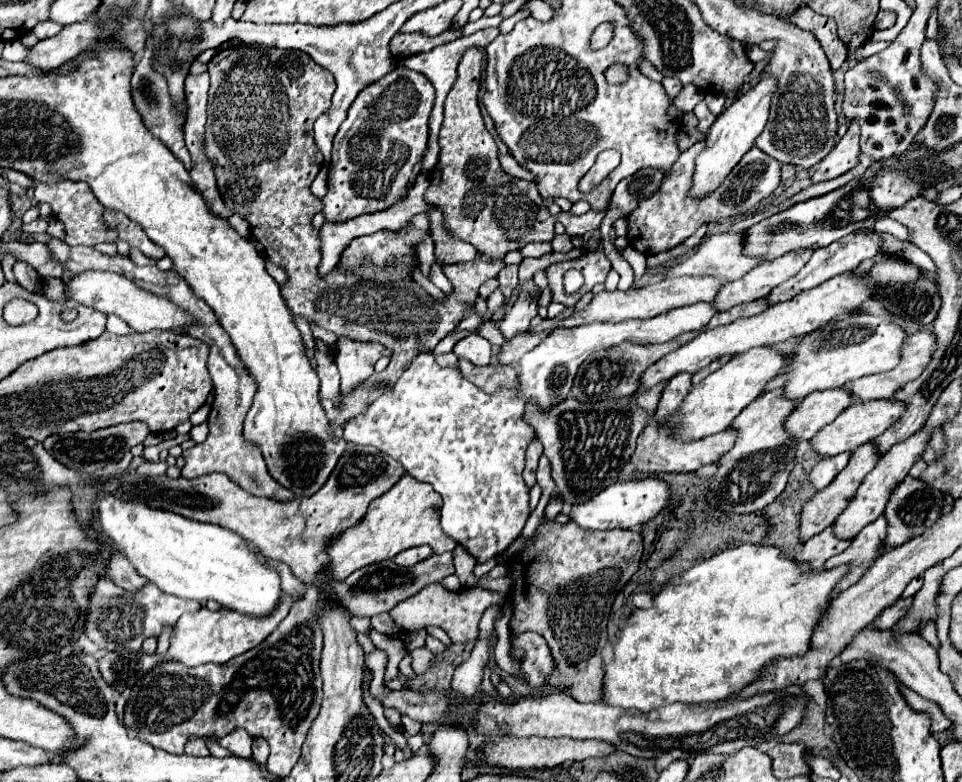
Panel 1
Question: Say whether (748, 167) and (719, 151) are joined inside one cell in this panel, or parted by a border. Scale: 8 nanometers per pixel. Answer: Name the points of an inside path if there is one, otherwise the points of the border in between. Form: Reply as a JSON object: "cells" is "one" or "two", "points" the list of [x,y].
{"cells":"two","points":[[692,199],[706,199],[707,196],[716,192],[727,179],[727,176],[730,175],[731,170],[739,164],[741,158],[754,147]]}

